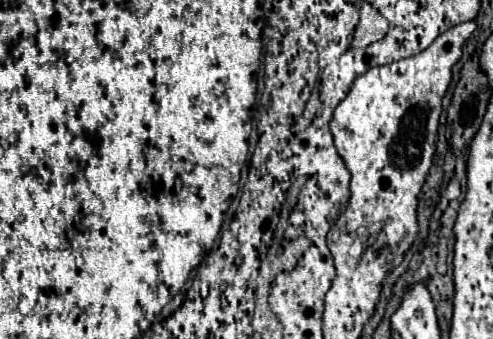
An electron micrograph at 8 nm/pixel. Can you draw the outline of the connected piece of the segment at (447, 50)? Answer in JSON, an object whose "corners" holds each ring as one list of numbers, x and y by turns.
{"corners":[[474,21,460,23,442,33,422,53,366,71,336,107,330,129,334,145,352,175,352,197,338,221,340,231,346,231,348,221,356,221,356,217,364,221,372,213,376,223,396,227,408,237,408,241,392,245,396,253,406,253,412,247,418,235,418,195,436,153,442,99,452,81,452,67,462,57,462,45,474,29]]}

